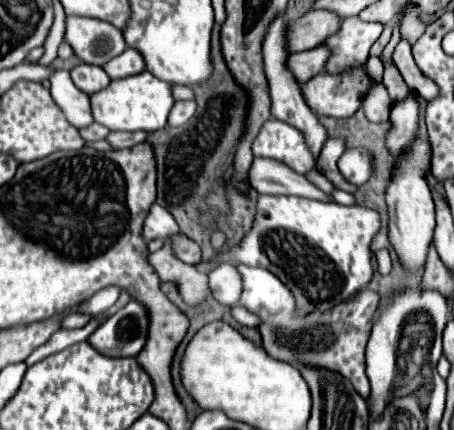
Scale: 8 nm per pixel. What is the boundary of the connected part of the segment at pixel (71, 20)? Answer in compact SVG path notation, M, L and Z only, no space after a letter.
M68 16L66 40L74 48L74 54L86 64L102 66L110 58L118 56L126 48L126 40L120 30L108 22L96 22L96 18Z

